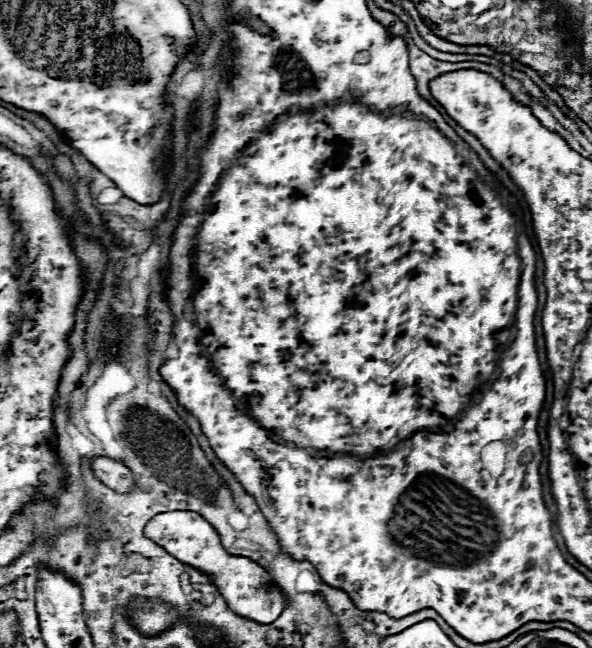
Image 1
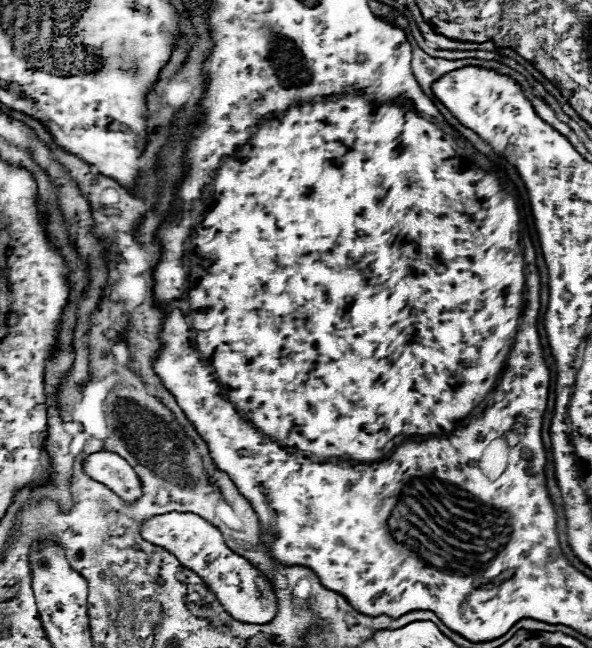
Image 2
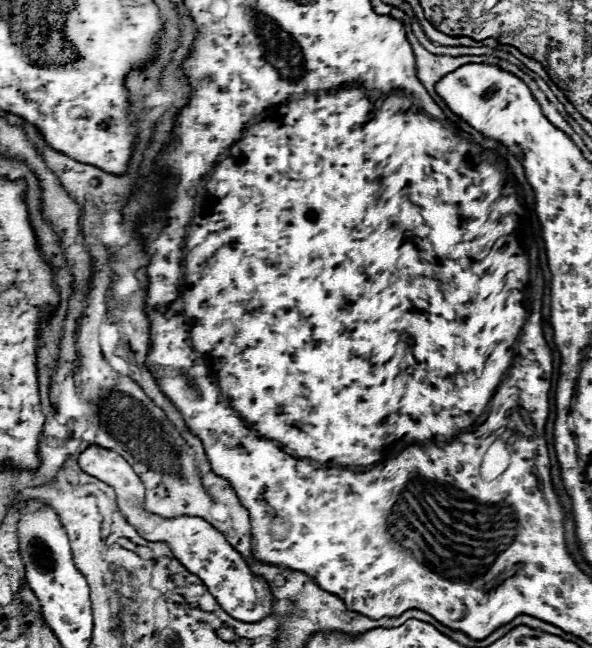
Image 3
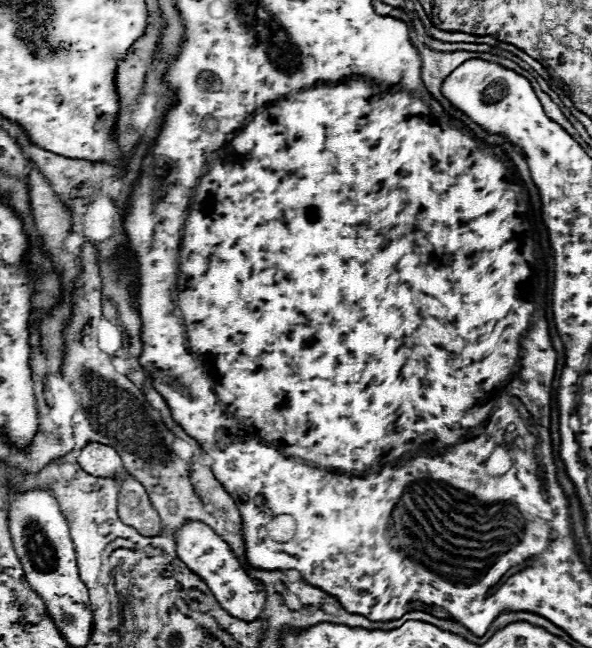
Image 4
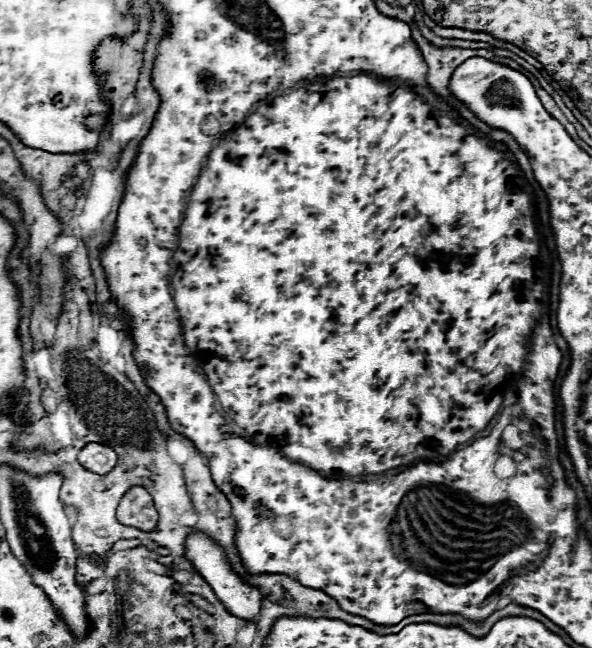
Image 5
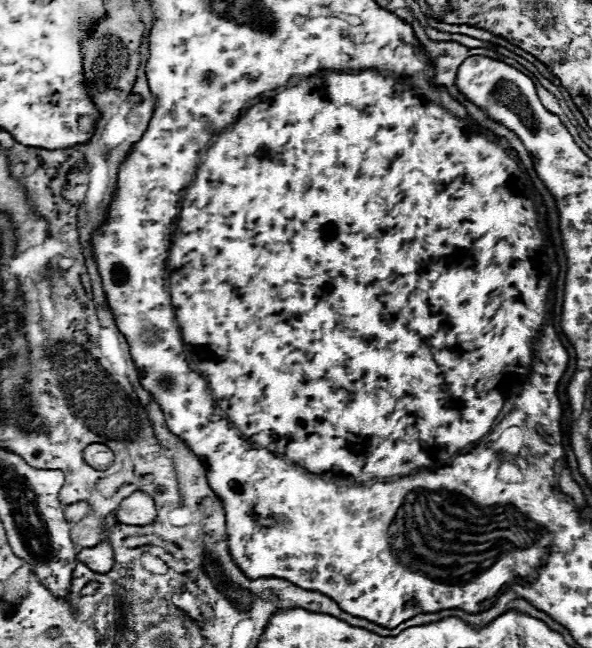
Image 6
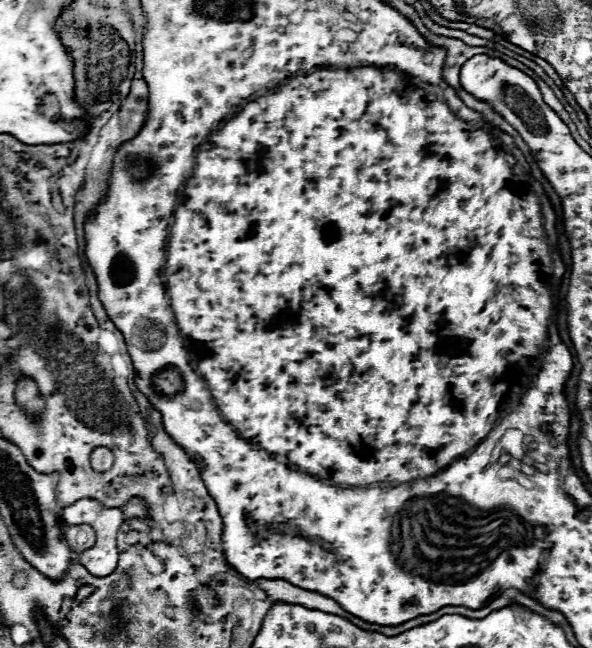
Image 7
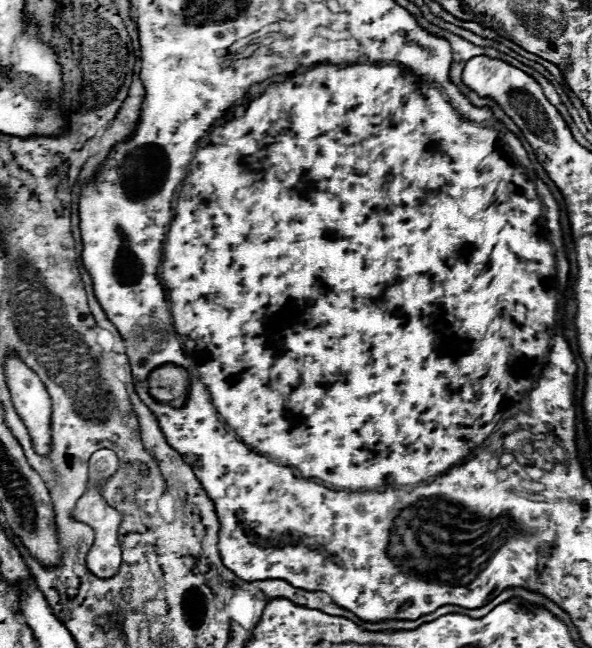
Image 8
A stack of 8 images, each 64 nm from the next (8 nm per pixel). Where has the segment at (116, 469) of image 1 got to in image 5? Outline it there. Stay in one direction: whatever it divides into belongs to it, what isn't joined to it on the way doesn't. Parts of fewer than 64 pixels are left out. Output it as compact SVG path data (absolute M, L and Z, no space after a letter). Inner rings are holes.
M92 442L92 444L86 444L86 446L82 448L82 452L78 454L78 460L80 460L80 464L82 464L86 470L104 474L104 472L110 472L110 470L114 468L118 456L116 456L116 452L114 452L112 448L104 446L104 444ZM132 488L126 492L118 506L118 520L126 526L134 526L144 532L156 526L158 512L154 510L154 502L144 488ZM202 532L190 534L188 540L186 540L186 556L194 562L196 570L198 570L198 572L204 576L204 580L214 588L216 596L224 602L224 606L226 606L234 616L240 616L240 618L250 620L250 618L254 618L254 616L258 614L258 610L260 610L260 600L262 600L260 590L248 586L244 580L240 580L240 578L232 572L226 556L224 556L224 552L222 552L222 548L220 548L210 536L206 536L206 534L202 534Z

